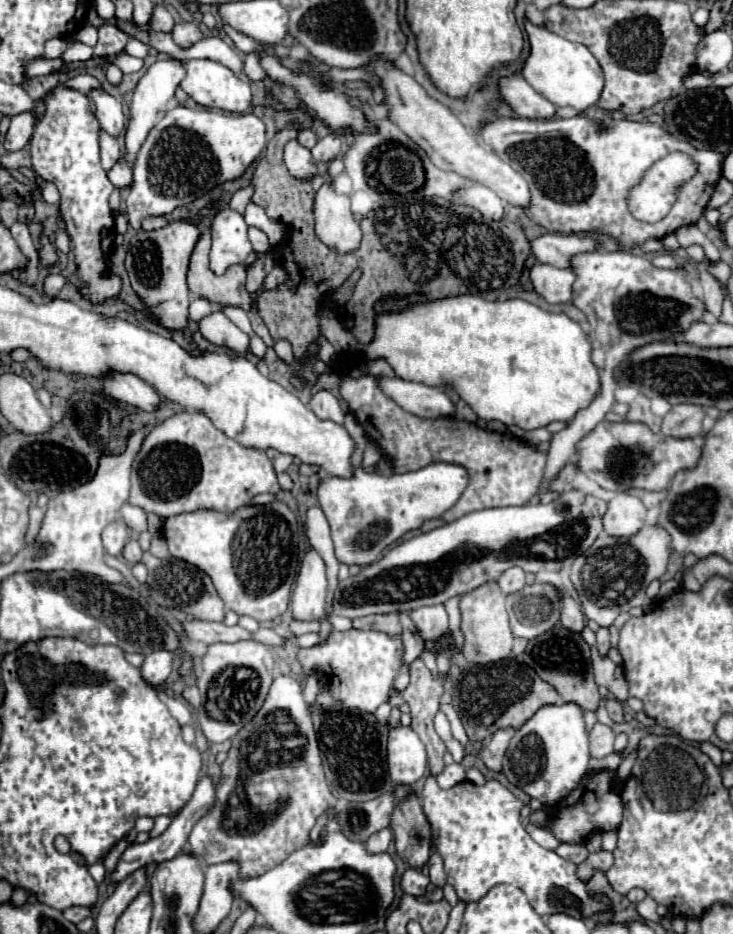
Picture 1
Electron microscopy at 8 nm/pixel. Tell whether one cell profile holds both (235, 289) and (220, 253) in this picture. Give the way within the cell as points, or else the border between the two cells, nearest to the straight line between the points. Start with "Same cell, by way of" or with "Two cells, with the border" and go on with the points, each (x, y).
Two cells, with the border (209, 223), (212, 237), (212, 245), (210, 248), (211, 269), (216, 274), (222, 275), (231, 265), (245, 263)

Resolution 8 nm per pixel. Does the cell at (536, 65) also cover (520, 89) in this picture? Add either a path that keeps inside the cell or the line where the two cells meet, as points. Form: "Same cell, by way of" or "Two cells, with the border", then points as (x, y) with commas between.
Two cells, with the border (518, 73), (523, 76), (523, 79), (539, 95), (546, 97), (551, 103), (554, 103), (558, 110)

